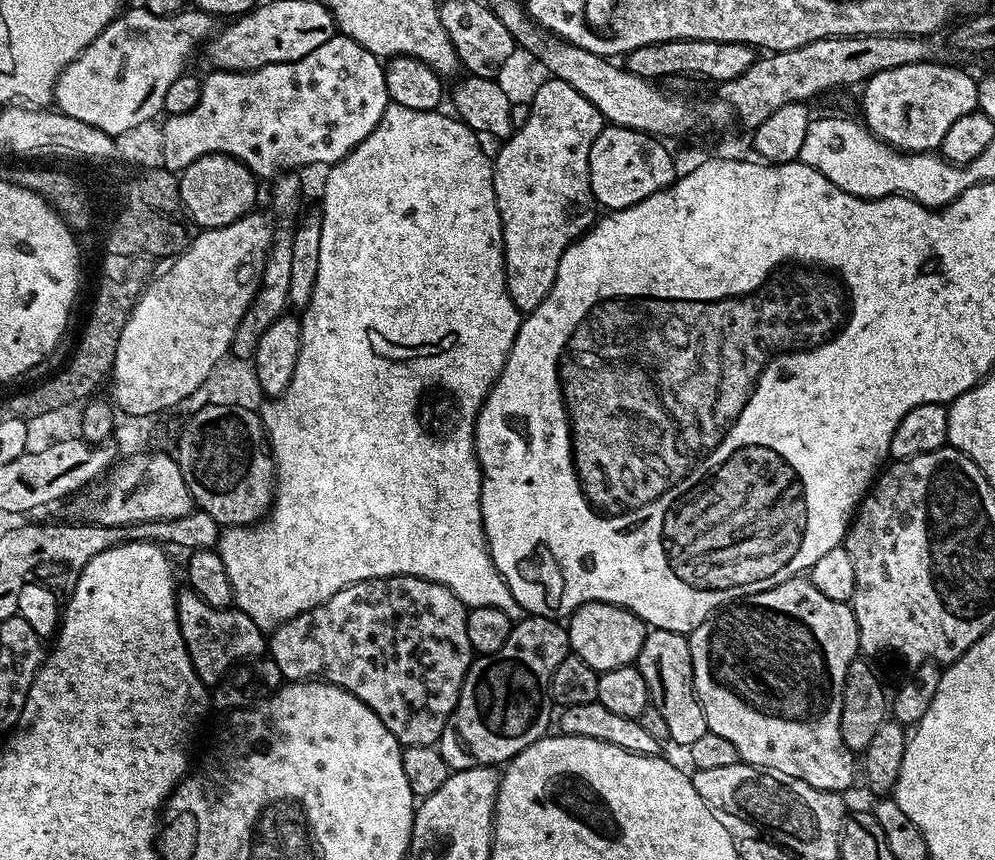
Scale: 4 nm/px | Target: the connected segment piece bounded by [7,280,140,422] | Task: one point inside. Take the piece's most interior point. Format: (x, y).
(92, 363)

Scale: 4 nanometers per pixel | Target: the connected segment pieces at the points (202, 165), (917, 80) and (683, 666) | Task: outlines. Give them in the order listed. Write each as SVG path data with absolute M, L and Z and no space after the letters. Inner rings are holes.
M210 154L198 158L182 169L178 179L180 203L191 223L197 224L197 229L224 228L253 211L257 177L253 176L252 171L241 160L236 160L233 156Z
M915 64L914 66L898 66L894 70L875 72L863 85L864 116L863 123L868 131L873 132L879 140L885 140L891 148L899 148L902 152L931 152L939 149L942 138L946 138L946 130L962 118L962 114L977 111L978 83L977 77L956 68L952 64Z
M652 628L645 635L635 665L646 680L651 705L660 712L666 722L669 741L681 748L687 748L693 745L696 739L702 738L702 735L708 732L708 723L693 686L688 636L682 632Z

